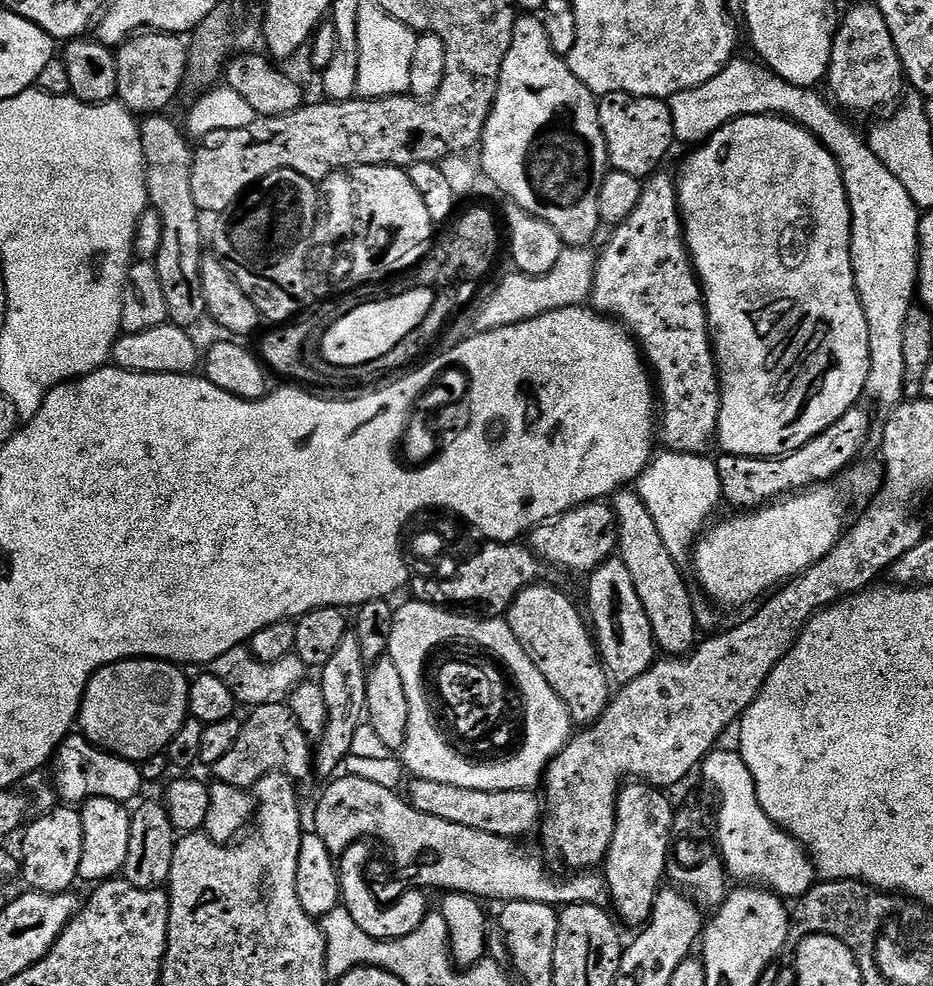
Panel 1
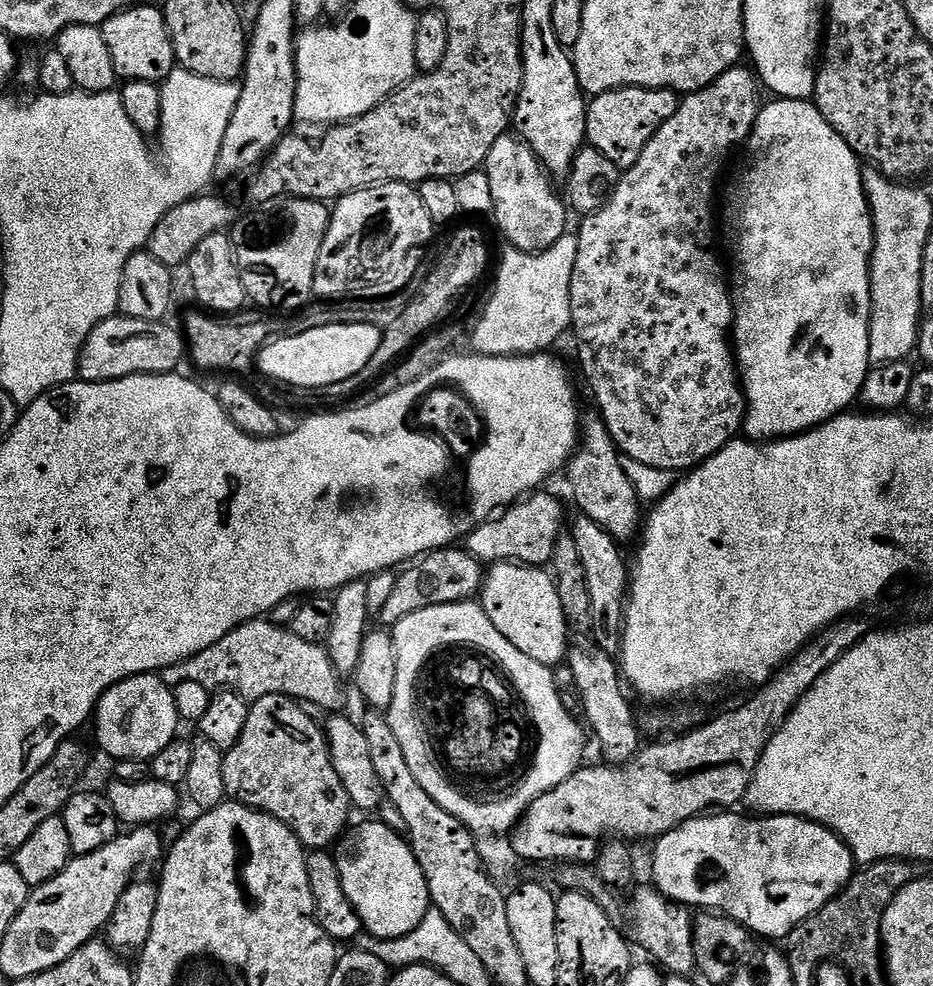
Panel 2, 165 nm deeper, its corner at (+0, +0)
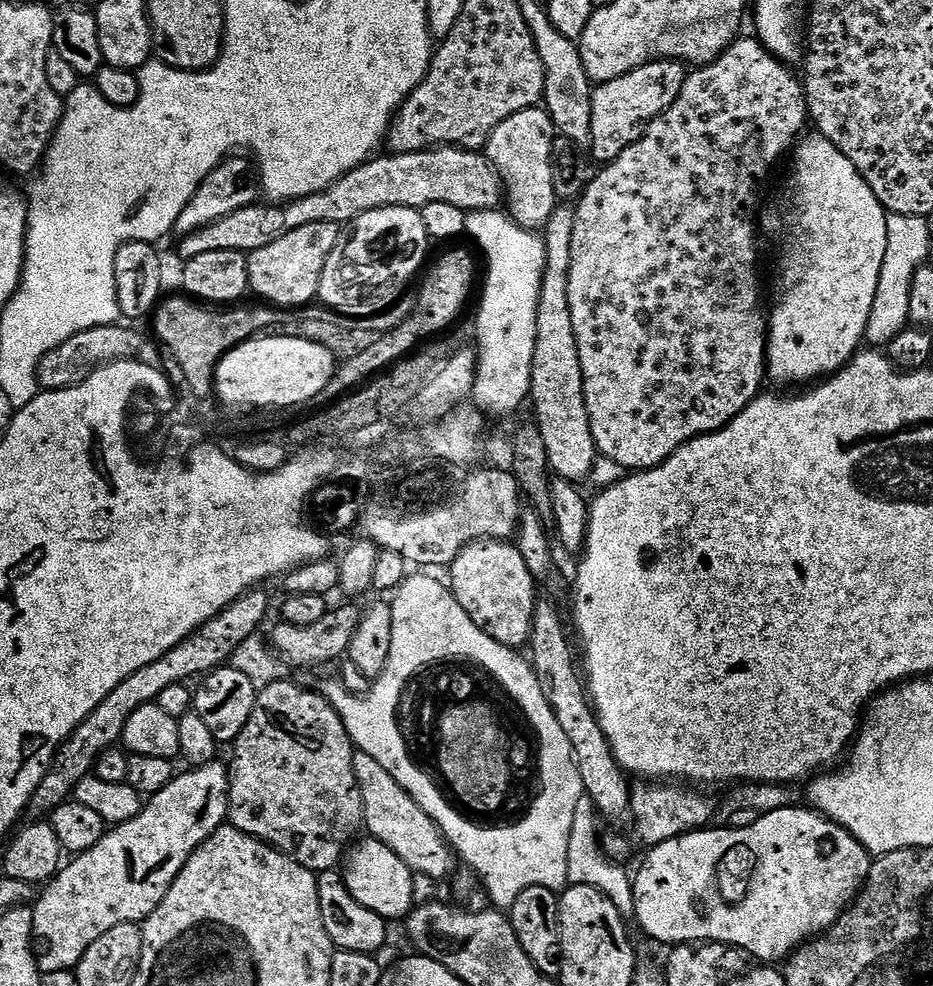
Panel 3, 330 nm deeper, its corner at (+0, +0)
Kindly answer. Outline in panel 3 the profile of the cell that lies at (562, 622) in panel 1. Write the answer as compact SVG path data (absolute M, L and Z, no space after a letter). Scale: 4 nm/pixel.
M476 540L460 551L458 558L450 565L450 587L458 606L470 614L470 618L490 638L502 642L507 648L523 649L528 643L528 635L532 633L534 606L538 599L536 587L538 581L530 574L526 562L522 562L522 554L518 554L515 543L502 540Z

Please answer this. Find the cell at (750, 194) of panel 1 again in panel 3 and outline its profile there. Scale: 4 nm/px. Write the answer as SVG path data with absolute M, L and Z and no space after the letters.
M808 134L797 143L791 153L792 173L788 176L788 185L784 188L784 205L780 212L765 211L762 216L762 228L768 232L777 232L780 235L780 244L784 247L784 253L780 256L780 289L776 292L776 305L770 308L768 316L768 355L766 357L766 372L780 384L804 384L819 381L840 371L857 352L861 351L866 340L868 323L870 322L870 310L874 306L874 294L878 294L878 278L882 270L882 258L886 258L886 226L888 225L889 213L878 202L874 190L854 170L854 162L834 146L824 136Z

